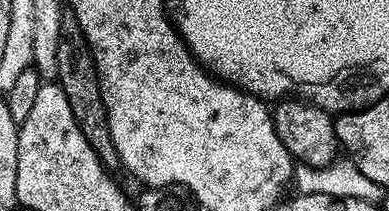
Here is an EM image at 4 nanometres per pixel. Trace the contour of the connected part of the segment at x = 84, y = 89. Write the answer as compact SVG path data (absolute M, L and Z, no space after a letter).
M64 19L57 35L57 84L61 91L65 91L65 99L69 99L69 111L73 111L73 119L77 119L77 127L81 127L81 134L85 135L85 143L93 147L103 166L118 166L121 159L117 155L117 147L113 147L113 135L109 135L107 107L101 99L99 72L85 35L73 19Z

